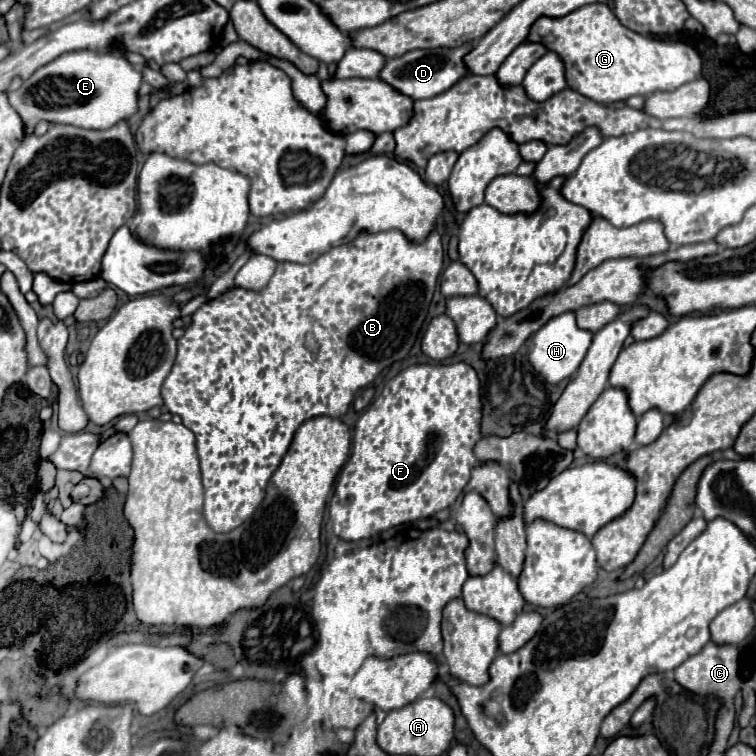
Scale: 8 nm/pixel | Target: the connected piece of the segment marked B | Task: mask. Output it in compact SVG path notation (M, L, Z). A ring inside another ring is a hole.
M392 229L392 231L382 231L382 233L358 233L356 239L352 239L346 245L338 245L332 247L330 251L322 253L320 259L300 265L300 263L278 263L276 273L272 275L270 283L266 285L266 289L262 291L246 291L240 287L234 287L230 291L226 291L222 297L204 303L194 315L192 315L192 323L190 327L184 331L184 337L178 339L178 355L176 355L176 363L170 371L170 375L166 377L164 385L162 385L162 399L166 409L172 415L180 415L182 423L194 431L196 435L196 447L198 447L198 457L200 457L200 467L202 467L202 483L204 483L204 519L206 523L216 531L216 533L228 533L236 527L240 527L246 519L252 517L252 513L256 511L256 507L262 503L264 495L266 495L266 485L272 477L272 473L278 469L284 453L290 447L290 441L294 437L294 431L312 417L318 415L326 415L326 417L342 417L346 415L354 393L358 389L364 389L366 385L370 385L376 375L390 367L392 363L404 359L428 313L428 305L432 301L434 289L436 289L436 281L438 275L442 271L444 265L444 247L442 247L442 237L438 235L438 231L434 229L422 243L412 243L406 239L404 233ZM308 333L314 335L314 349L308 347Z

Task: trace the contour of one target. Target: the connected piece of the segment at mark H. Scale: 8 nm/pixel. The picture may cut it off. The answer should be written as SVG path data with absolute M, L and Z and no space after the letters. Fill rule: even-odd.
M566 311L566 313L558 315L558 317L552 317L546 325L542 325L532 335L528 361L532 363L532 367L544 379L548 379L548 383L560 383L562 379L568 379L568 377L572 377L578 371L578 367L580 367L580 363L582 363L582 359L584 359L590 343L592 343L592 337L594 335L590 331L580 329L576 325L574 313L572 311Z

